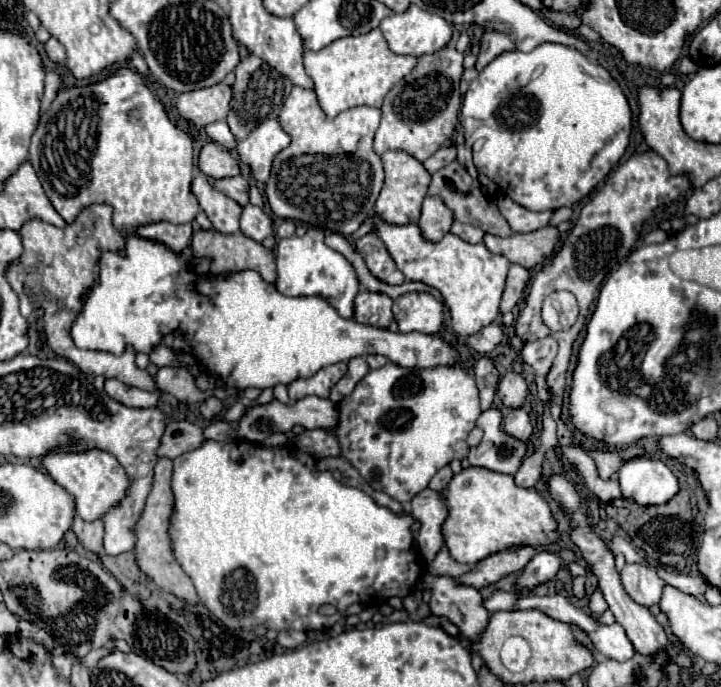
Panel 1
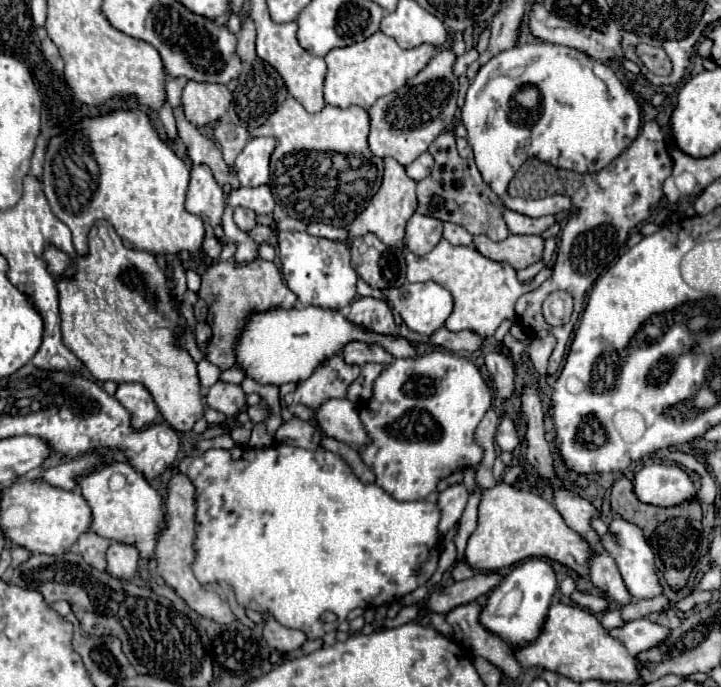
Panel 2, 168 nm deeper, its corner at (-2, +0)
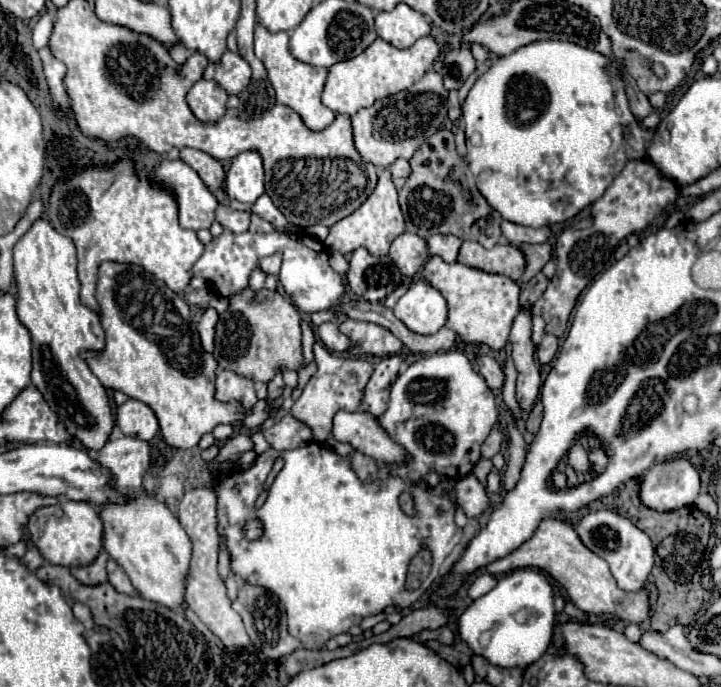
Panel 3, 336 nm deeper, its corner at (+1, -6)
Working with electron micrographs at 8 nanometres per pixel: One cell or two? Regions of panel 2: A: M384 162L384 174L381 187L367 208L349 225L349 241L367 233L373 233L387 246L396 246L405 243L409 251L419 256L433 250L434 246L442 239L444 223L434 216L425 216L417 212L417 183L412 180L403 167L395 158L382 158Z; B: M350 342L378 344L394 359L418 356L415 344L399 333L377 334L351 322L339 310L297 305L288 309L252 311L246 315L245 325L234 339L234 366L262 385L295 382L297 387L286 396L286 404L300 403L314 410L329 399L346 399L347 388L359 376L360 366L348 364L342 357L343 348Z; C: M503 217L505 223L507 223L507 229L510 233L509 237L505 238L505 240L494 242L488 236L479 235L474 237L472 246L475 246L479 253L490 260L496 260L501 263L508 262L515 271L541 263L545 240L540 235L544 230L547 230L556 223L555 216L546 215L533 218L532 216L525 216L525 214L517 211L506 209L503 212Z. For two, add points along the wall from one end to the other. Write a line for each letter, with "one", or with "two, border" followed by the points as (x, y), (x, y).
A: two, border (416, 211), (406, 222), (404, 242)
B: two, border (341, 355), (329, 357), (305, 379), (296, 383)
C: two, border (510, 234), (525, 234), (539, 235)

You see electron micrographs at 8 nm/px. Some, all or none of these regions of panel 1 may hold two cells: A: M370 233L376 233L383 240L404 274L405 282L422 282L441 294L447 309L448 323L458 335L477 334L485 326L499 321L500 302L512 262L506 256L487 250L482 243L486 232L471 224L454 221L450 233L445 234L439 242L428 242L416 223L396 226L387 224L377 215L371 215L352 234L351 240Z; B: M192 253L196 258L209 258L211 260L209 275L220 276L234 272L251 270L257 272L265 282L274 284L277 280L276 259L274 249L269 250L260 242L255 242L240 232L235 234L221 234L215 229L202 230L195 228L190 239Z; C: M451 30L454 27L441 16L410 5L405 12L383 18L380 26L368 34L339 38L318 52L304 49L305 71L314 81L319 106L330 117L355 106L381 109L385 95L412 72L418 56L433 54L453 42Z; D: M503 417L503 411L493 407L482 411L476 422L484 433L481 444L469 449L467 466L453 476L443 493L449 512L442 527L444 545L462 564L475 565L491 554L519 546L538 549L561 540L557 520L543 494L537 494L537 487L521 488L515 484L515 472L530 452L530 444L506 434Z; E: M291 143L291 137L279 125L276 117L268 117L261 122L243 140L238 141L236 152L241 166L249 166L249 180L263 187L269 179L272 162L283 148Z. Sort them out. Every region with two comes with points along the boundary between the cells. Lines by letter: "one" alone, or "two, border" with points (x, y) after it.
A: two, border (450, 233), (471, 243), (481, 243)
B: one
C: two, border (379, 27), (386, 44), (392, 51), (417, 57)
D: two, border (467, 466), (486, 467), (494, 471), (513, 475)
E: one

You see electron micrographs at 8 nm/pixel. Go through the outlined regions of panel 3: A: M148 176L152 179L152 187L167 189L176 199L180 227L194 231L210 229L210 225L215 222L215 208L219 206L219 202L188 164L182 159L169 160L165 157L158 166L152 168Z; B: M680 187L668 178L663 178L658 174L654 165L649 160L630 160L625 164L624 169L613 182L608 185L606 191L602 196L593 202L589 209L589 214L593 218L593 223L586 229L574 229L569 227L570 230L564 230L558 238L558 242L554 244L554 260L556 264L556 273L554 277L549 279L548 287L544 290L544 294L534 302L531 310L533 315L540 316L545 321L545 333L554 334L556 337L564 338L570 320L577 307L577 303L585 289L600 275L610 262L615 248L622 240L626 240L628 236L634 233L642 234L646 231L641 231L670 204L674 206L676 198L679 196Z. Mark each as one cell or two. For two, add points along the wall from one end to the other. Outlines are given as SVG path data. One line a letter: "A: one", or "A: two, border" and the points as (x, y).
A: one
B: one

